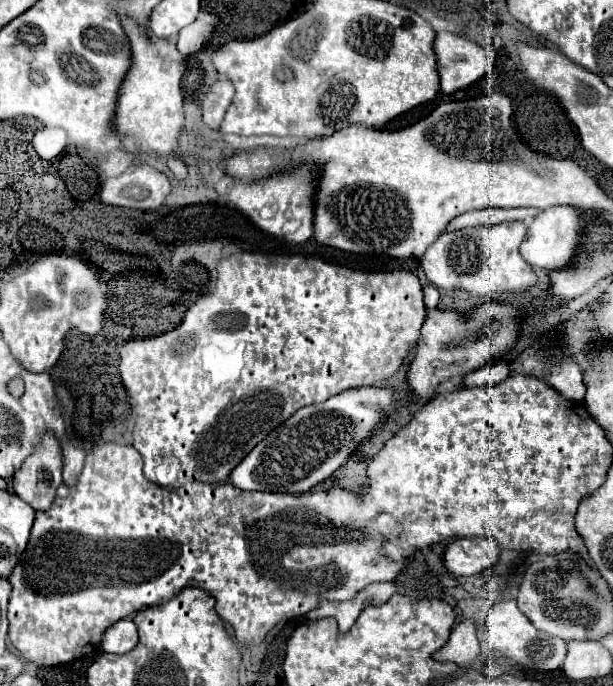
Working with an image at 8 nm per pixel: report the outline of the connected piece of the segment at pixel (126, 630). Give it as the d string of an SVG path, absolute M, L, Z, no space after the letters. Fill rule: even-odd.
M121 619L103 633L101 649L105 653L127 653L137 645L137 627L131 619Z

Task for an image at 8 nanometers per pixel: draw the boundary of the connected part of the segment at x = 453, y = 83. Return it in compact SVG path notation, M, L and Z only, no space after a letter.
M441 31L435 37L435 57L437 57L437 73L439 73L441 93L451 95L451 93L459 91L459 89L469 87L471 83L479 81L481 77L485 77L493 69L495 51L493 49L485 49L483 45L479 45L475 41L469 41L463 35Z

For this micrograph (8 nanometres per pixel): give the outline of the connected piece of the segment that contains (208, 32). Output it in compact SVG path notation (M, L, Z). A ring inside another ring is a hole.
M200 11L197 19L189 27L183 27L179 33L177 49L181 51L181 55L195 55L202 51L211 39L218 23L219 19L215 14Z

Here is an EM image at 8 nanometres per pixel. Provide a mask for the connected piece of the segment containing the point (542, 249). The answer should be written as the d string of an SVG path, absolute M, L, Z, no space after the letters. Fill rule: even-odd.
M549 207L541 211L527 227L527 235L519 247L523 259L531 267L541 267L541 269L559 269L571 263L577 243L581 239L581 227L585 227L585 221L581 219L579 211L573 207Z

